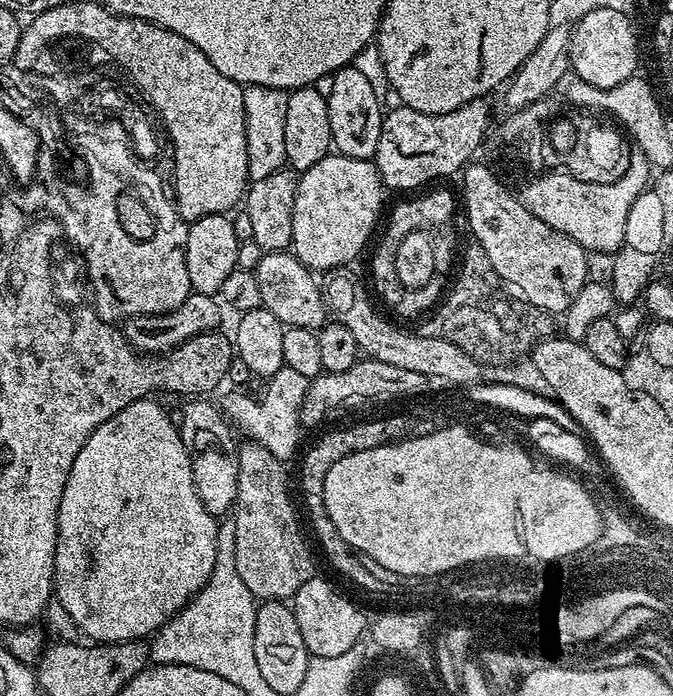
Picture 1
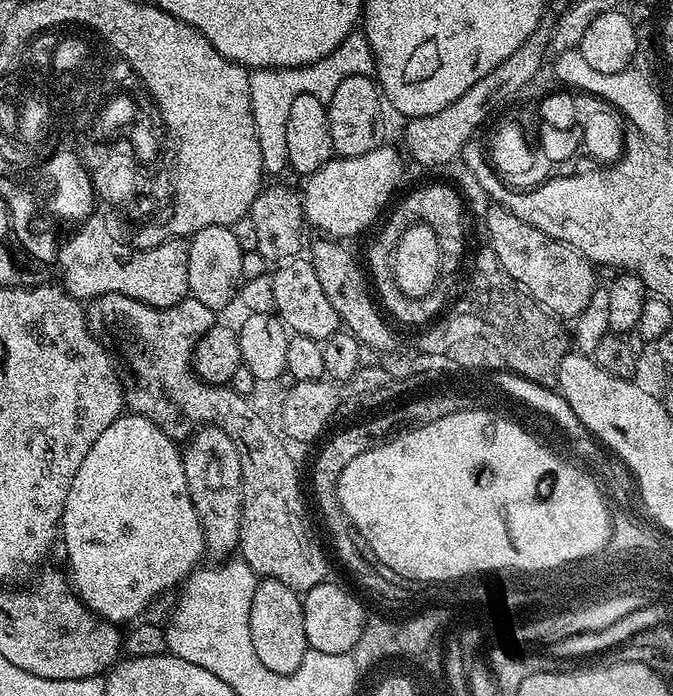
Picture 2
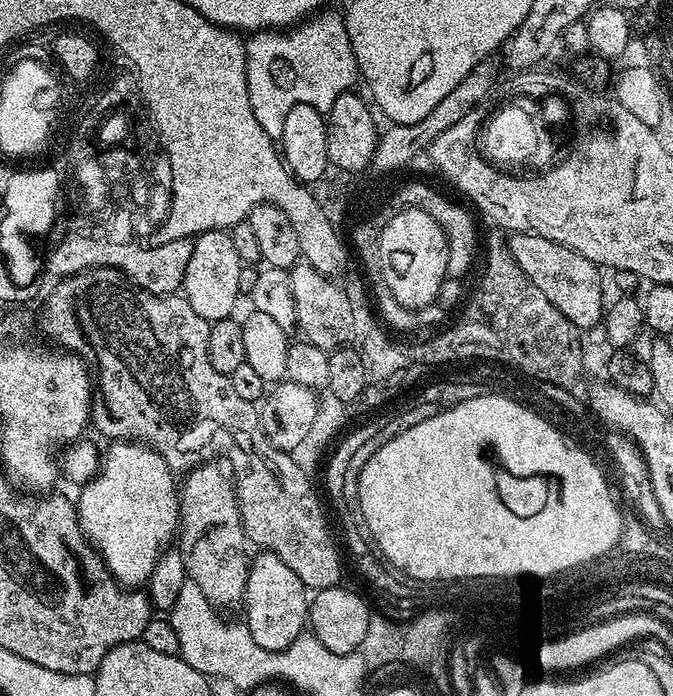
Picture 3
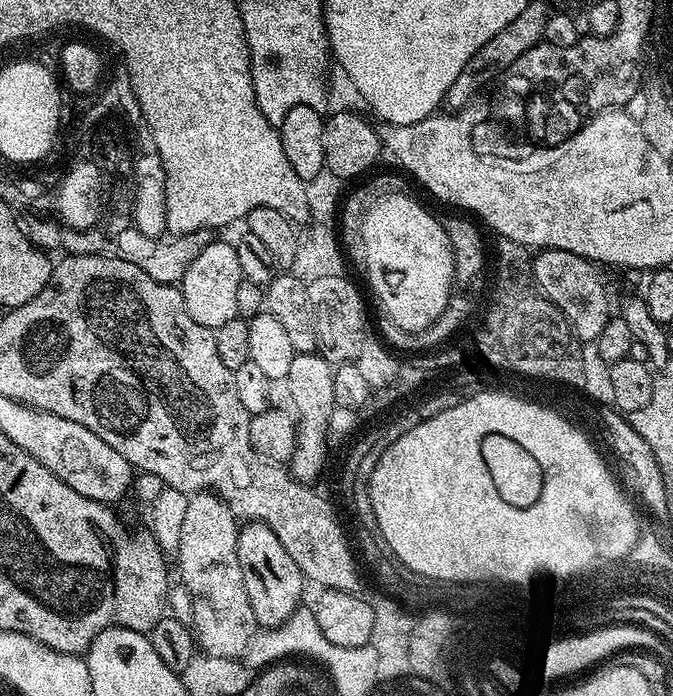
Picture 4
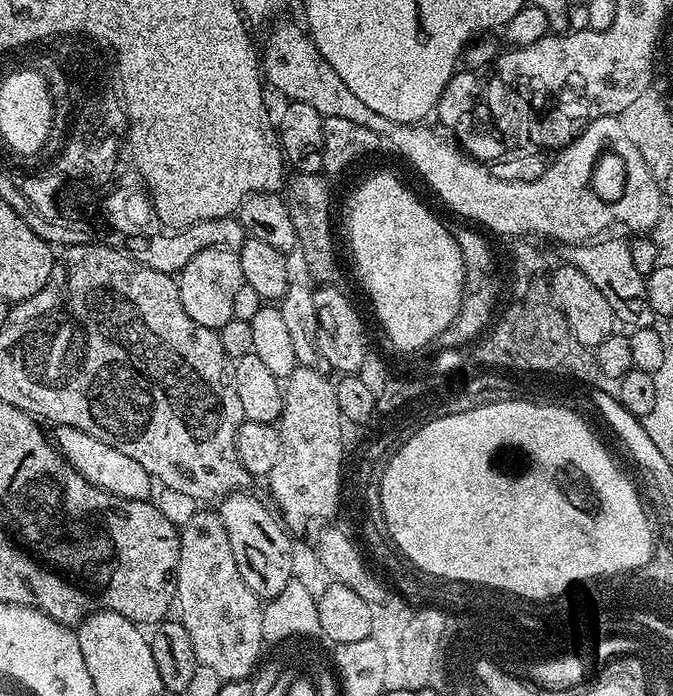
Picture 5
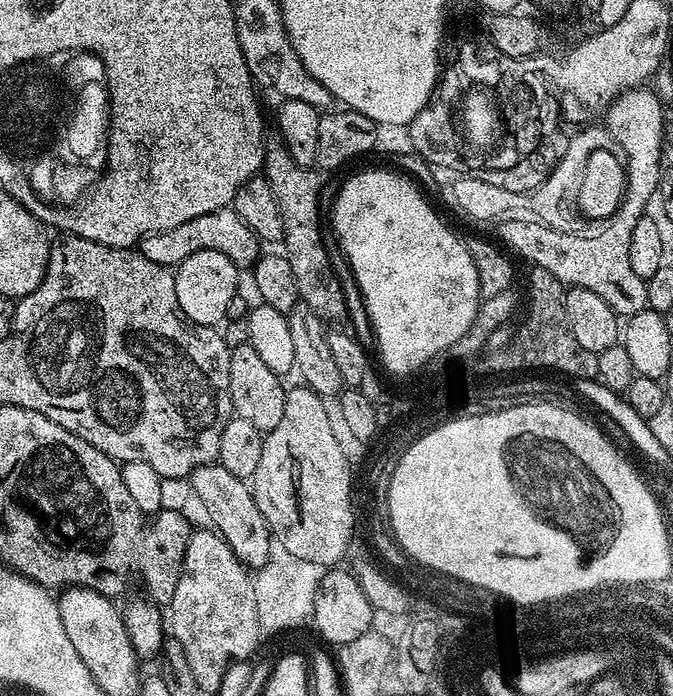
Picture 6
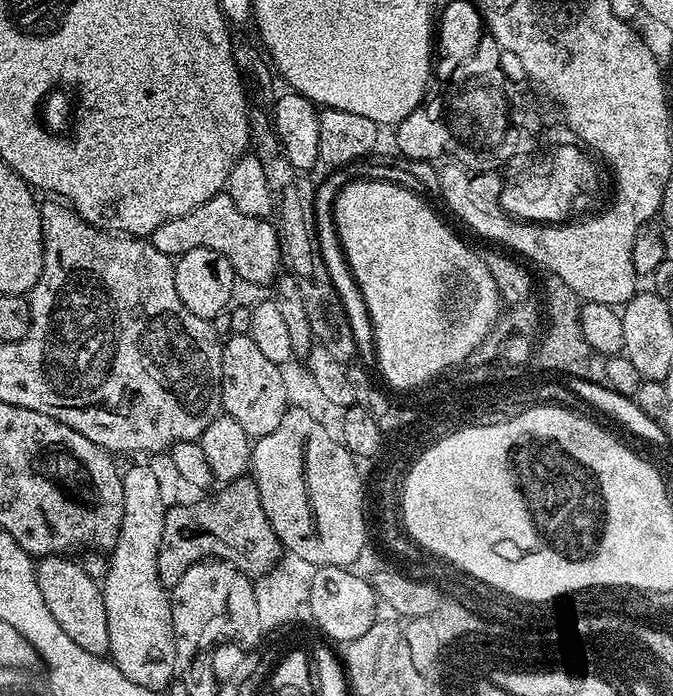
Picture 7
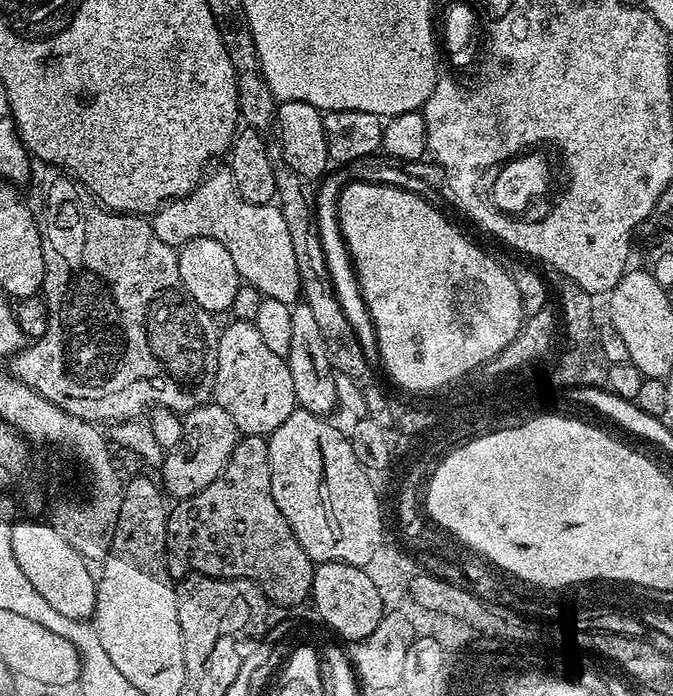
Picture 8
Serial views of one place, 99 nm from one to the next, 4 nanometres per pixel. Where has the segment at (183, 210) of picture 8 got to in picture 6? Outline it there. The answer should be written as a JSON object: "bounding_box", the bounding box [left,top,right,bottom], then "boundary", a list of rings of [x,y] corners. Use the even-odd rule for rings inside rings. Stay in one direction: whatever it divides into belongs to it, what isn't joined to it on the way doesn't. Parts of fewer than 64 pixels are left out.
{"bounding_box":[139,207,262,270],"boundary":[[[231,207],[219,208],[217,212],[202,214],[202,218],[190,218],[190,222],[182,222],[182,226],[174,226],[174,230],[159,232],[151,238],[140,241],[139,251],[143,252],[150,262],[158,262],[162,266],[172,268],[182,263],[190,254],[198,254],[198,250],[218,250],[236,264],[237,269],[248,270],[256,263],[262,252],[261,241],[238,218],[238,214]]]}

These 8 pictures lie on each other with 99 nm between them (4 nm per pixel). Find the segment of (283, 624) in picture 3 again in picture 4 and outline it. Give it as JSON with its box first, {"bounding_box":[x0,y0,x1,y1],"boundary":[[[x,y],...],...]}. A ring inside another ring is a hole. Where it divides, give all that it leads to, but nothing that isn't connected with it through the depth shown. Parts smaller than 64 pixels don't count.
{"bounding_box":[238,521,306,628],"boundary":[[[260,521],[245,523],[239,532],[238,558],[246,583],[247,598],[259,627],[276,628],[284,624],[301,605],[306,581],[294,558],[275,537],[274,532]]]}

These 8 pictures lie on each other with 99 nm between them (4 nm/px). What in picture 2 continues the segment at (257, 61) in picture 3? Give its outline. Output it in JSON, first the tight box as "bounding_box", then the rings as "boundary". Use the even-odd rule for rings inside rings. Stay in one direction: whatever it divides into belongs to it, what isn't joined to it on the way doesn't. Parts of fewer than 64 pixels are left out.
{"bounding_box":[249,31,376,178],"boundary":[[[363,31],[351,32],[346,39],[336,47],[326,58],[301,68],[257,68],[249,75],[250,82],[250,110],[254,114],[254,134],[258,134],[258,150],[262,150],[262,166],[269,177],[276,178],[280,171],[288,168],[288,155],[286,154],[286,121],[290,119],[290,105],[294,98],[302,94],[310,94],[314,98],[327,102],[334,90],[338,90],[341,82],[346,78],[355,76],[372,76],[376,71],[376,58],[370,50],[370,42]]]}

